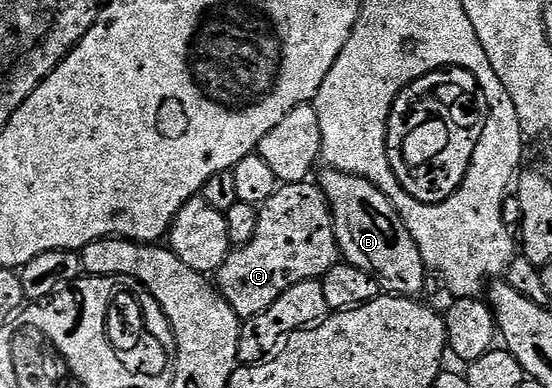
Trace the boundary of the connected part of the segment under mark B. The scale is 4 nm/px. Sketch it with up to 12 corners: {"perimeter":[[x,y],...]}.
{"perimeter":[[336,168],[317,176],[342,259],[422,297],[421,250],[393,202]]}

